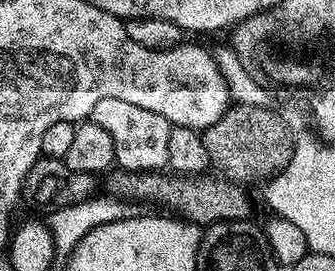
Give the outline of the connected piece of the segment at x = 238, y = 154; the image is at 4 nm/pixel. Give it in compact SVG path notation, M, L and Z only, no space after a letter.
M242 104L228 108L226 115L218 123L202 130L214 164L220 165L224 169L220 170L235 183L263 183L288 172L292 168L291 159L297 154L293 133L291 137L292 126L273 109L266 109L263 105Z

